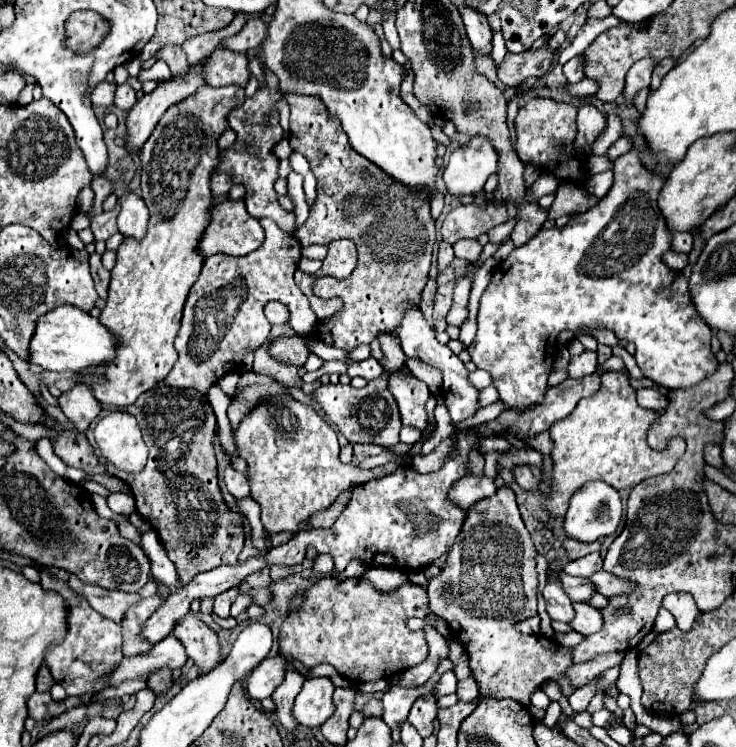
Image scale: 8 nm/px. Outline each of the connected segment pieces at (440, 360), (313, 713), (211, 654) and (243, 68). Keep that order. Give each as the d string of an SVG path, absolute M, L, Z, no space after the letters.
M410 306L404 312L404 318L402 318L398 336L400 336L402 350L404 350L406 358L418 358L420 362L430 364L430 366L434 366L434 368L438 368L442 372L442 376L444 376L444 390L442 390L444 392L444 402L446 402L446 406L450 410L452 420L458 422L458 420L466 420L466 418L474 416L476 410L478 410L478 390L470 386L470 382L468 382L468 370L464 368L462 360L446 344L440 344L434 338L434 330L426 322L424 314L420 312L420 308Z
M328 678L306 680L292 706L292 716L296 718L296 722L308 728L320 726L334 712L332 692L334 684Z
M186 614L176 622L176 630L172 630L172 634L184 642L186 654L196 662L196 666L200 666L200 674L208 674L222 662L216 632L198 620L198 616Z
M218 44L214 52L204 58L204 82L208 86L246 86L248 78L248 58L242 54L236 54Z

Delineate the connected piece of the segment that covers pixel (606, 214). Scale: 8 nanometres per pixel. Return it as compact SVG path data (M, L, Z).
M636 150L614 162L614 186L592 210L574 216L566 226L540 230L526 246L514 248L508 262L500 262L480 298L478 332L468 346L468 354L476 368L488 370L492 386L500 394L506 410L524 412L544 400L546 380L557 356L556 338L562 330L582 326L602 326L614 330L618 338L636 344L636 364L642 374L666 388L688 388L704 380L718 366L714 354L710 360L710 330L700 322L688 298L688 280L662 262L662 254L670 248L672 234L656 204L664 178L648 172Z

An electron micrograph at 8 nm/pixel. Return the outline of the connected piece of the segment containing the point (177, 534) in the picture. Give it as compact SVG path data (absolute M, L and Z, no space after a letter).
M158 386L144 392L126 412L140 424L148 446L148 462L142 472L122 476L122 482L128 484L136 500L136 512L156 530L164 544L178 570L180 584L188 584L200 572L238 562L244 546L242 516L226 506L218 488L212 446L216 416L210 402L192 390Z

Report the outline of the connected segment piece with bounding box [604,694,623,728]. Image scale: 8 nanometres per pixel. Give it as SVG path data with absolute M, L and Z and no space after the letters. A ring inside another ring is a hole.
M605 695L604 697L605 707L609 710L612 710L616 715L615 723L607 723L606 728L612 728L612 726L620 726L623 725L623 711L617 706L616 699L610 697L609 695Z

